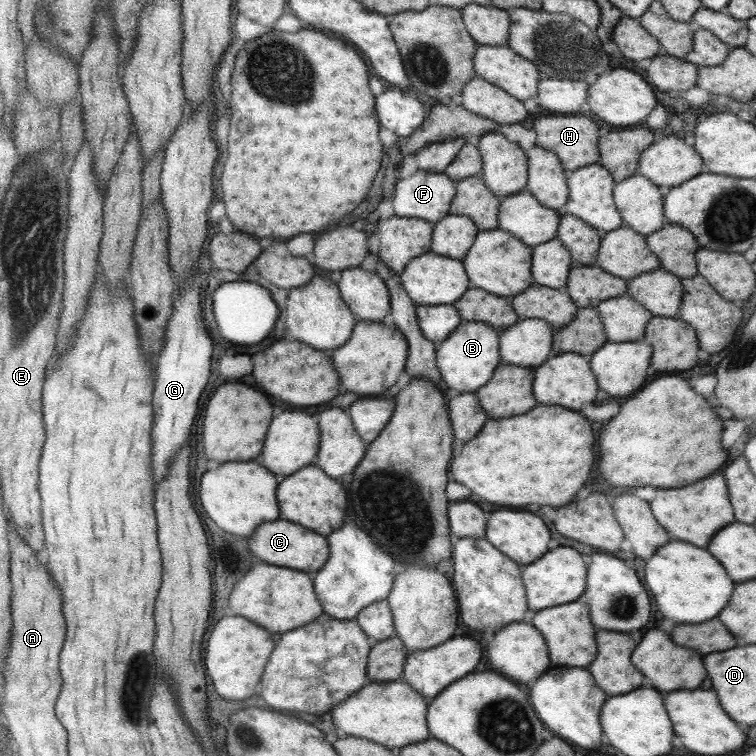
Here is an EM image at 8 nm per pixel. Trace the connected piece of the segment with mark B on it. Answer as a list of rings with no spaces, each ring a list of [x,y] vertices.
[[[461,321],[455,330],[437,344],[435,362],[443,382],[457,392],[474,392],[493,374],[499,362],[499,330],[480,321]]]

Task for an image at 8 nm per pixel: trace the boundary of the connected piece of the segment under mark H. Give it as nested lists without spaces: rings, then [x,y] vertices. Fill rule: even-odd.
[[[559,115],[540,116],[532,122],[536,132],[535,145],[555,153],[565,172],[581,168],[599,160],[597,124],[587,116]]]

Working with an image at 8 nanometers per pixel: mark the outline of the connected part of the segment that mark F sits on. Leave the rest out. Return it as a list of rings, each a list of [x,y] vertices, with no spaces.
[[[419,170],[394,183],[392,199],[395,216],[416,218],[436,223],[447,216],[456,182],[444,172]]]

